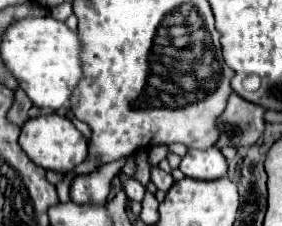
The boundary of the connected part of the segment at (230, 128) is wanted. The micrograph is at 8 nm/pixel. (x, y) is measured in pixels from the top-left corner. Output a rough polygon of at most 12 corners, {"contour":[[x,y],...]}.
{"contour":[[233,92],[217,148],[255,144],[265,108]]}

